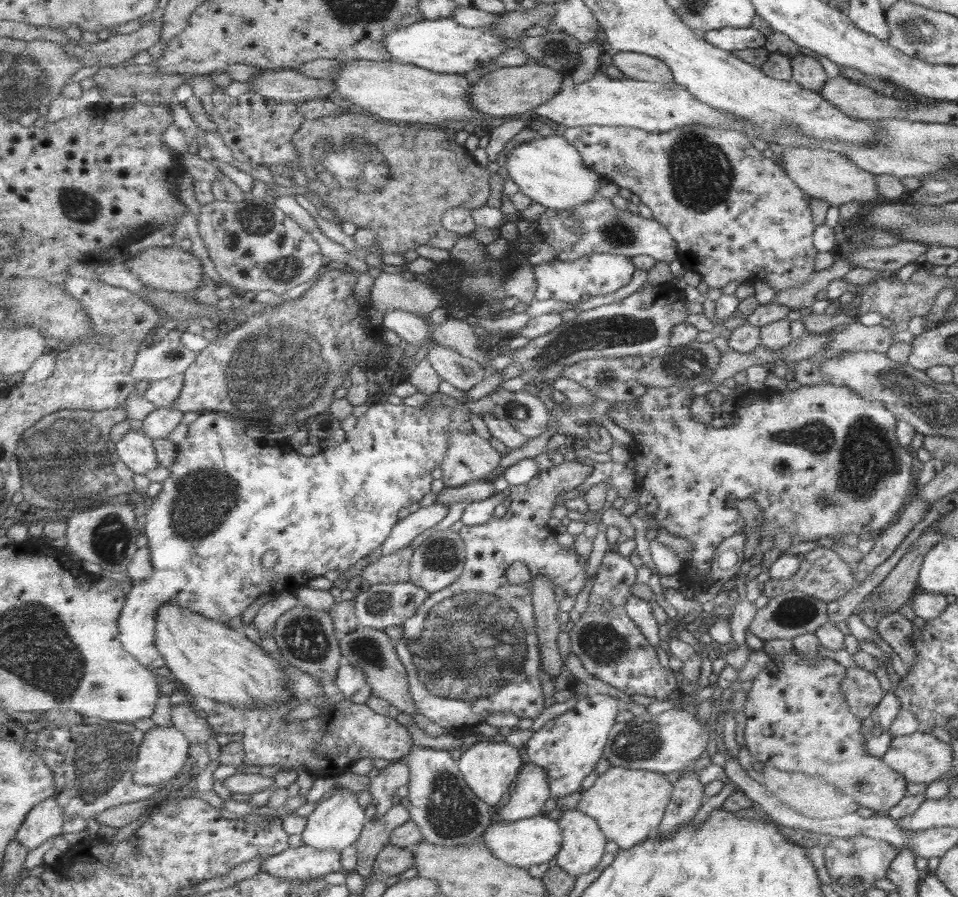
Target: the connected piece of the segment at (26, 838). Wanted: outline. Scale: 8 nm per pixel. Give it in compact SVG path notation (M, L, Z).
M58 794L40 802L27 816L16 838L29 847L41 846L54 836L63 834L63 824L68 819L66 811L59 805Z

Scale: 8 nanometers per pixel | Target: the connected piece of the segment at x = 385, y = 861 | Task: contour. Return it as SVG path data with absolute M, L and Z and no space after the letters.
M391 842L381 846L373 871L380 879L399 875L415 864L415 853L411 848L393 845Z

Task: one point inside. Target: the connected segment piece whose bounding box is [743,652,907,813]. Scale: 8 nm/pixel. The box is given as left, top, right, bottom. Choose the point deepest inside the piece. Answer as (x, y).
(796, 719)

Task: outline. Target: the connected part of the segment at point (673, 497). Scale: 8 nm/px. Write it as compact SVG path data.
M681 382L679 385L669 386L669 388L651 387L643 397L631 403L617 402L608 412L609 418L634 436L634 443L629 451L631 458L635 461L634 472L636 473L637 484L642 489L647 489L656 498L658 508L653 516L659 520L660 528L667 529L671 534L677 536L676 538L691 542L692 550L689 561L678 572L685 586L694 586L707 580L707 572L709 572L709 566L711 566L713 552L715 552L721 540L733 536L733 534L744 534L745 522L735 508L725 504L727 498L735 498L735 500L750 498L756 502L757 508L761 510L761 516L763 516L759 529L759 540L764 538L763 536L773 537L777 532L785 532L785 534L791 536L792 543L799 543L817 541L821 536L832 538L836 534L858 535L869 532L875 536L883 528L887 528L894 522L905 500L915 491L911 483L911 478L913 478L911 476L911 462L914 460L914 453L909 447L899 445L899 442L895 439L895 424L897 421L895 415L889 412L880 402L860 398L845 385L834 385L833 383L802 384L797 389L784 389L783 392L766 388L763 391L748 390L731 403L737 411L739 421L729 428L724 426L714 428L709 424L695 422L695 418L690 414L690 407L695 395L696 391L691 382Z

